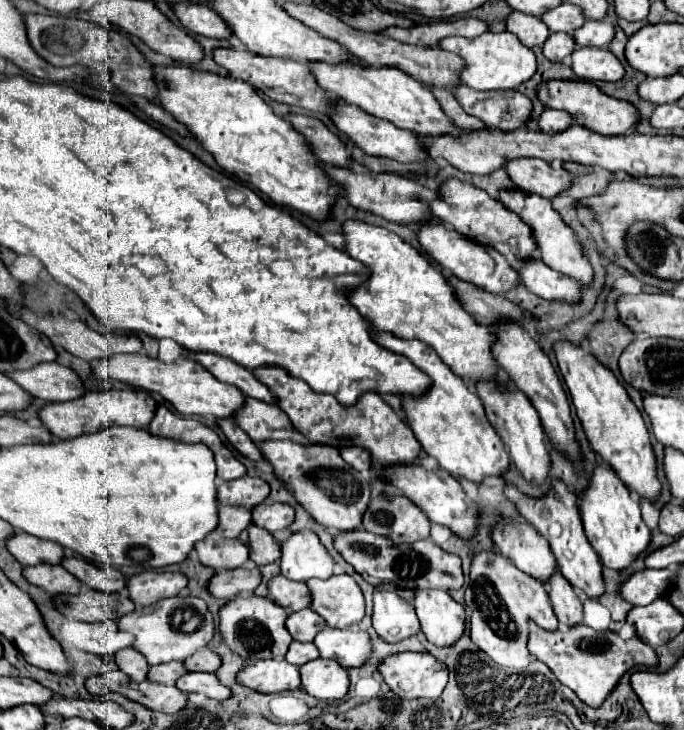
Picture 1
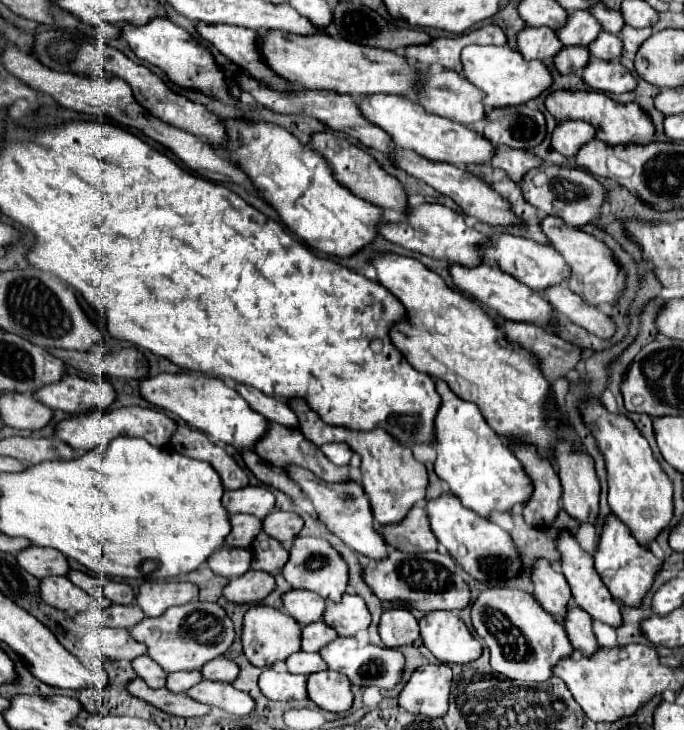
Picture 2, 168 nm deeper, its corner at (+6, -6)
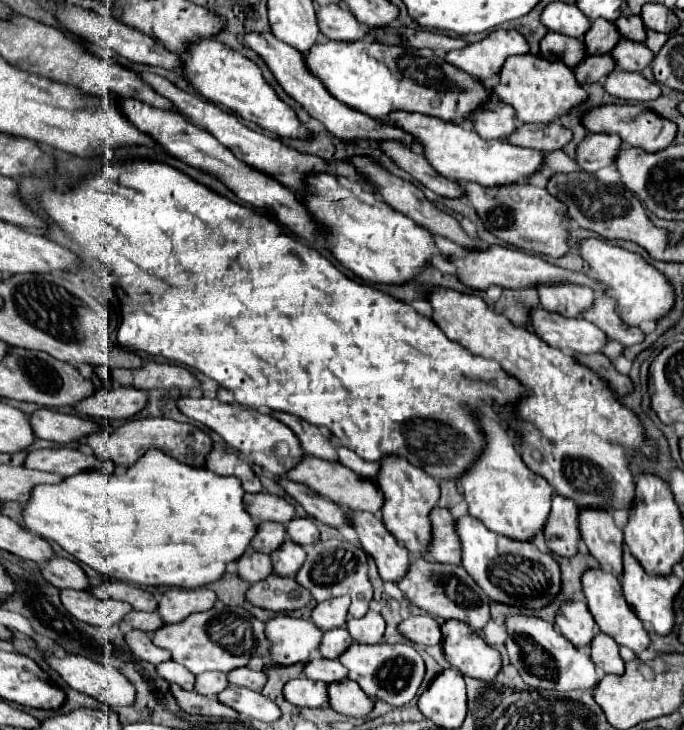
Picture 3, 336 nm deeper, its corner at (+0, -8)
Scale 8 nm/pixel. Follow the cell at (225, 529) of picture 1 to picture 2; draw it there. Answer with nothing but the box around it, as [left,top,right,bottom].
[225,514,261,548]

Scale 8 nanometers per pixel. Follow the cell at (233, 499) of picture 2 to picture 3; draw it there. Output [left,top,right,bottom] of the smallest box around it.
[243,492,295,522]

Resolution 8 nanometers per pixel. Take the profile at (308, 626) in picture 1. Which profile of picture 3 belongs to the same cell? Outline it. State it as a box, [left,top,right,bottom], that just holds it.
[319,628,353,660]

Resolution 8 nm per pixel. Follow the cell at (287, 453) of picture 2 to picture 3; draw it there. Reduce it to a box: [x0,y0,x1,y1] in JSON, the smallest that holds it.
[287,456,383,514]

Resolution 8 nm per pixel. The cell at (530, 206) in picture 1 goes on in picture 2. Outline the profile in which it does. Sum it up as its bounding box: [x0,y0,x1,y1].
[539,216,625,306]

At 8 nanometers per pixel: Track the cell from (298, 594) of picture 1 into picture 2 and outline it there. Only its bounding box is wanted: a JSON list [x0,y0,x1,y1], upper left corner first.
[281,590,325,626]

